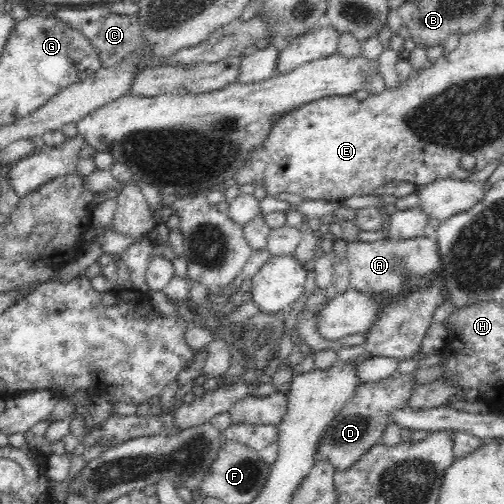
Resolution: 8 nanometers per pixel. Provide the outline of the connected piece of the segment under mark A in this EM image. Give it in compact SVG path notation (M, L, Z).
M422 236L373 242L358 240L347 245L344 259L349 264L351 288L381 296L385 304L389 304L365 334L365 353L359 360L368 356L388 356L401 362L415 356L431 325L434 309L444 302L442 283L433 287L440 270L436 239Z

